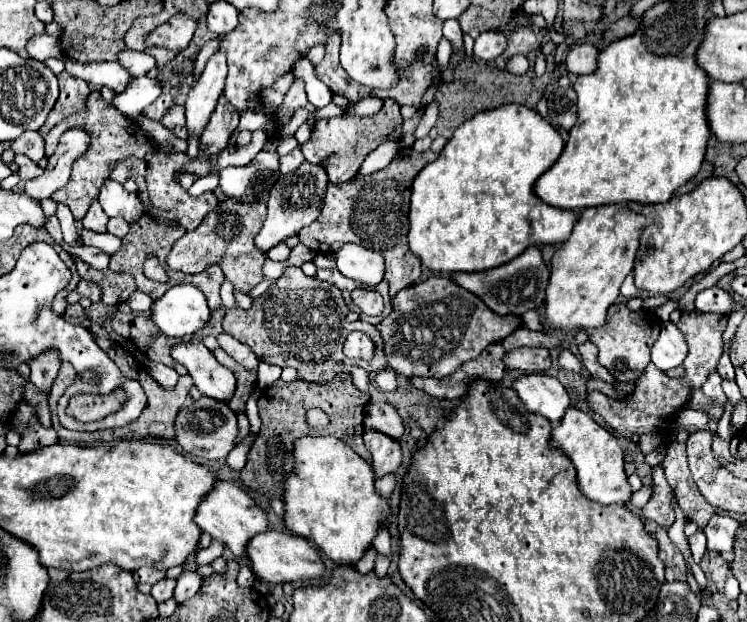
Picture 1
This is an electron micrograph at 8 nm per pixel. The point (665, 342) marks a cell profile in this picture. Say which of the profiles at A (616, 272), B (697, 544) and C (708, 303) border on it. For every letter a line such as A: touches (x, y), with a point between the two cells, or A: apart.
A: apart
B: apart
C: apart

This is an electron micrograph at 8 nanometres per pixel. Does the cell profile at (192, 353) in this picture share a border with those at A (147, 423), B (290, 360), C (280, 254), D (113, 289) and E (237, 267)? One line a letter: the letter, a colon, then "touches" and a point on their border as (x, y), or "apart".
A: touches (191, 378)
B: apart
C: apart
D: apart
E: apart

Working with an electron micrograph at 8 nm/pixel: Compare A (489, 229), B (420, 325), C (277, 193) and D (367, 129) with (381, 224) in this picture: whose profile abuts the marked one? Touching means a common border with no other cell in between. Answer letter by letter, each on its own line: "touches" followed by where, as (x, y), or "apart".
A: touches (408, 212)
B: touches (406, 287)
C: touches (320, 209)
D: touches (344, 182)

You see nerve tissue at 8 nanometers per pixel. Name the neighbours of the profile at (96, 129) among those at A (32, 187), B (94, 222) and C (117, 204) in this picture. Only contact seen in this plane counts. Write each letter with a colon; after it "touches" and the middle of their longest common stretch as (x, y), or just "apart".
A: touches (76, 158)
B: touches (88, 208)
C: touches (100, 188)

